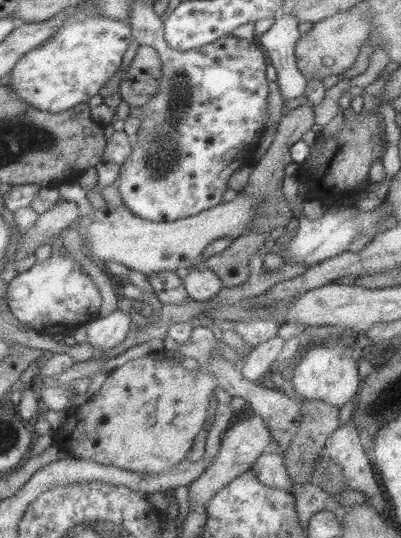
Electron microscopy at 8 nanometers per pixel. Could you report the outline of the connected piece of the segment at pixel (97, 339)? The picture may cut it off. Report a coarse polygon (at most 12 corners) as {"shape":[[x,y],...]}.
{"shape":[[117,308],[87,323],[93,356],[125,339],[131,319]]}

